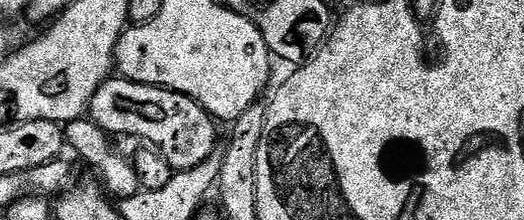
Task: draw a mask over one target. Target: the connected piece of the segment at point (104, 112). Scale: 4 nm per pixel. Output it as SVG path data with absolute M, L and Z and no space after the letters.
M110 76L100 85L90 100L86 114L109 136L129 134L132 138L141 138L144 141L141 143L159 150L176 172L191 170L202 164L218 141L217 123L190 96L161 86L131 82L123 76Z

